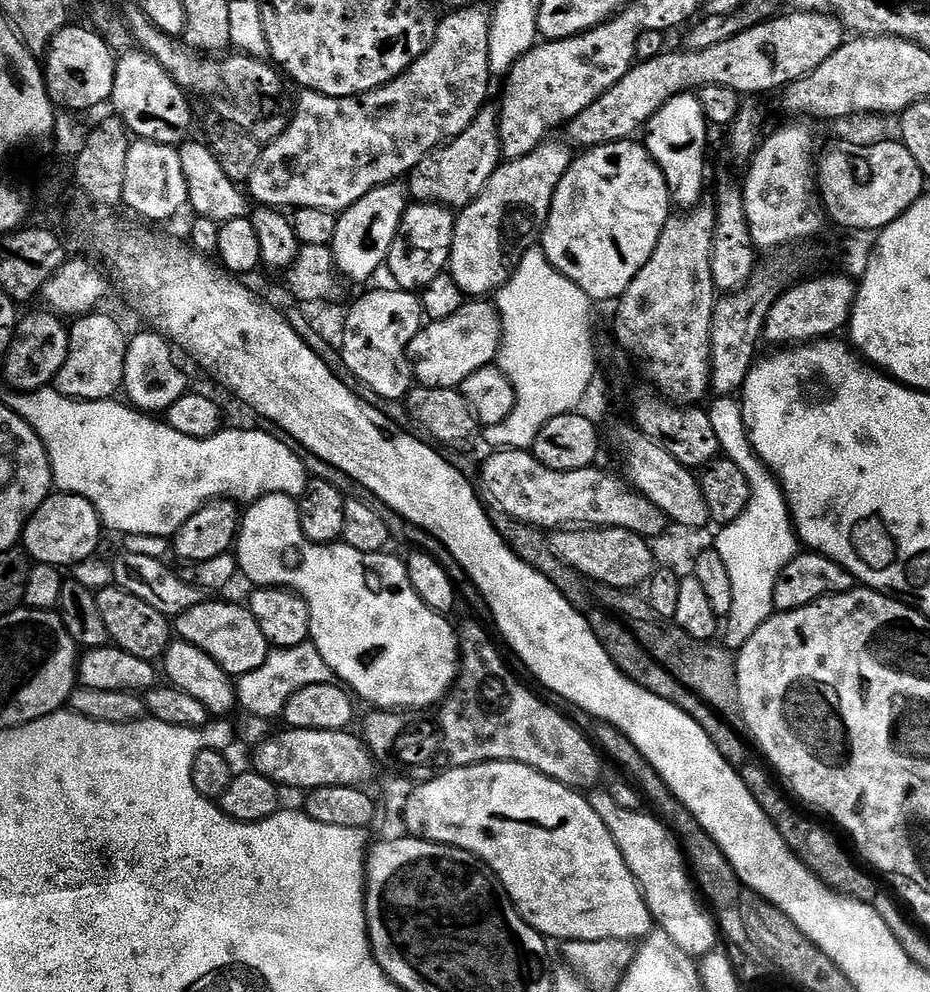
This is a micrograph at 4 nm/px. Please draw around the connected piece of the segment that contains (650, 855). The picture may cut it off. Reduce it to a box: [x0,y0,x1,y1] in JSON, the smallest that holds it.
[590,794,719,960]

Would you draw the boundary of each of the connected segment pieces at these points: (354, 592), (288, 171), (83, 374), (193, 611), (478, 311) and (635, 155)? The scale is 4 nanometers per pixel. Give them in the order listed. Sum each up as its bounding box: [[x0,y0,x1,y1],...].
[[234,494,460,710],[246,4,492,214],[54,314,129,400],[174,598,270,678],[408,298,500,389],[542,140,674,302]]

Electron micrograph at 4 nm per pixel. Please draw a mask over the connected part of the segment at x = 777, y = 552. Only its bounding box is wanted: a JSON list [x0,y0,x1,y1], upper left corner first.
[708,396,798,602]

